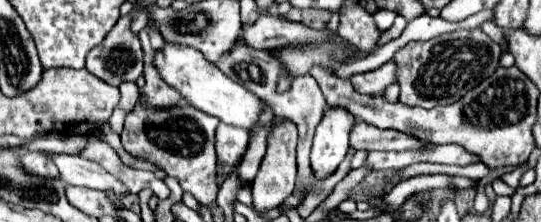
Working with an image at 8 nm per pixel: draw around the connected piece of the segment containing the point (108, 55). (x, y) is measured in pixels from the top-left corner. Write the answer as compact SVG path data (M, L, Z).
M125 17L125 21L119 19L111 29L111 35L107 35L107 39L103 39L103 43L87 55L85 69L111 85L137 81L143 73L141 43L139 37L131 33L129 25L131 17Z

